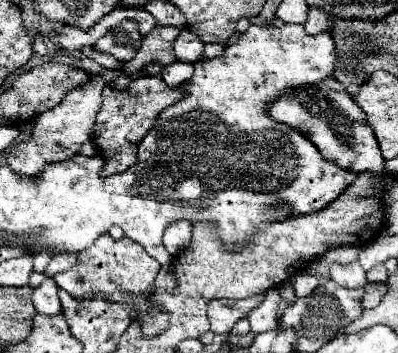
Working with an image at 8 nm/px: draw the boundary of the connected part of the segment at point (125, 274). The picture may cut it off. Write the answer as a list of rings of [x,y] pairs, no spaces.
[[[104,232],[96,238],[92,246],[78,252],[78,264],[72,270],[56,274],[54,280],[62,290],[66,290],[74,298],[82,298],[86,294],[104,294],[104,296],[114,296],[114,300],[118,302],[132,300],[132,308],[136,310],[136,316],[142,318],[142,332],[146,336],[154,336],[168,326],[168,318],[170,318],[164,312],[158,310],[152,312],[152,304],[150,304],[152,300],[148,296],[150,294],[148,290],[154,290],[154,278],[158,270],[160,264],[152,256],[148,256],[138,242],[126,236],[114,240],[110,238],[108,232]]]

